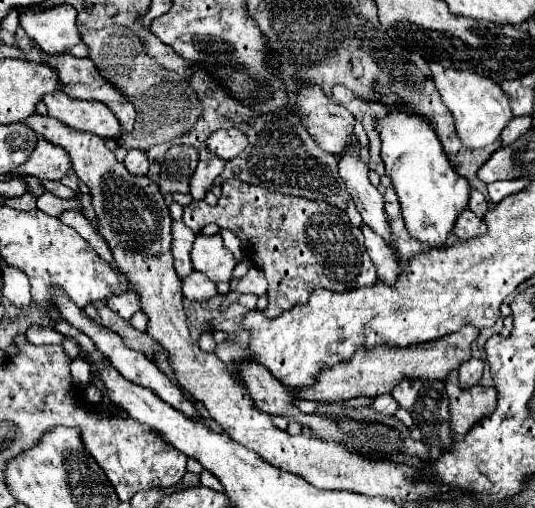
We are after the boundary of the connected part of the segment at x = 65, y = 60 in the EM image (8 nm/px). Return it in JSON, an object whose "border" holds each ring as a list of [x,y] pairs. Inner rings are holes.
{"border":[[[40,52],[42,64],[54,68],[54,72],[58,72],[58,80],[64,88],[64,92],[72,98],[82,98],[82,100],[98,100],[102,104],[106,104],[114,116],[118,116],[120,124],[124,130],[132,130],[134,128],[134,104],[130,104],[108,80],[104,80],[100,76],[100,72],[96,70],[96,66],[92,64],[90,58],[76,58],[76,56],[46,56],[46,52]]]}

